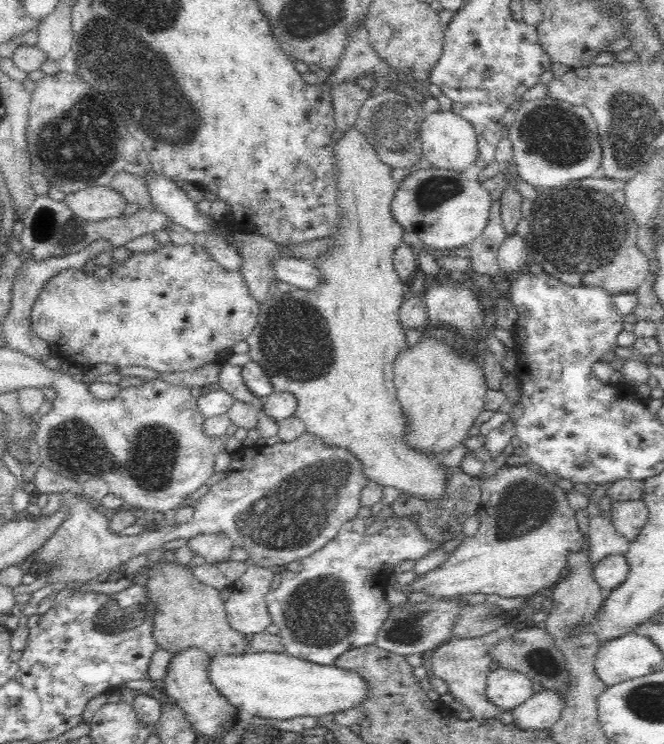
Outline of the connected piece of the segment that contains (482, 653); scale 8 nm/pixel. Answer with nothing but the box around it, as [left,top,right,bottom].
[432,617,518,719]

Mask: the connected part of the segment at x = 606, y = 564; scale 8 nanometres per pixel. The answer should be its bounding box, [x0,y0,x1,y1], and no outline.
[593,556,629,598]

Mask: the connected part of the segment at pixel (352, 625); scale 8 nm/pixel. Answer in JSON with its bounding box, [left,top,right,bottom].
[265,515,440,666]

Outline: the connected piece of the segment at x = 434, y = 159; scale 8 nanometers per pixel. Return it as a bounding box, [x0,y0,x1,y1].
[419,111,478,172]

